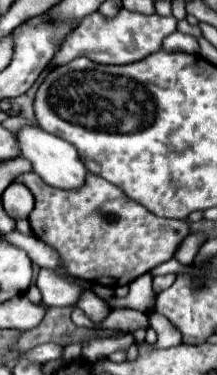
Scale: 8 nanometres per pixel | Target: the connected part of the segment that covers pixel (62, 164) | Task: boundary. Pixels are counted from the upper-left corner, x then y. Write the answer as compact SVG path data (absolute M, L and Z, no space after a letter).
M26 125L26 127L18 129L16 139L18 139L20 155L32 163L32 171L38 173L48 185L60 187L60 189L78 189L84 185L86 167L78 159L78 151L74 149L74 145L54 137L52 133L46 133L44 129L40 129L36 125Z

